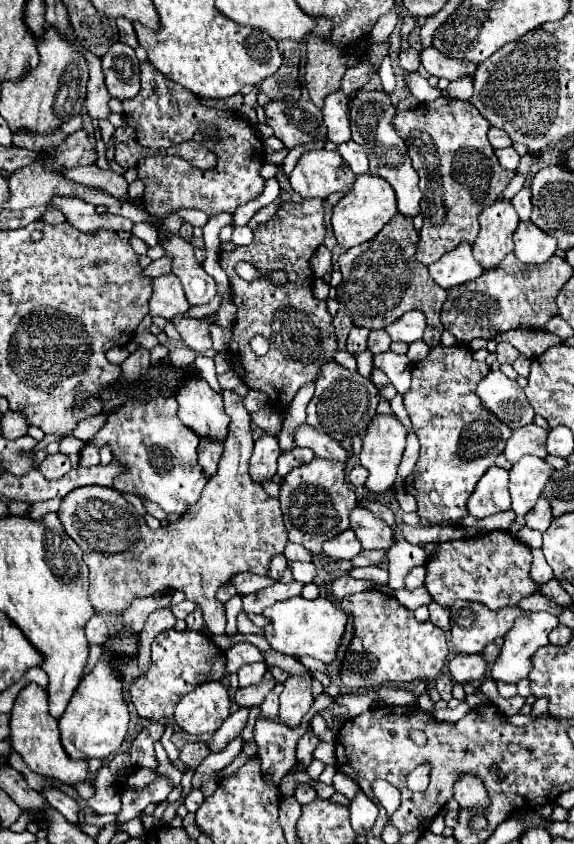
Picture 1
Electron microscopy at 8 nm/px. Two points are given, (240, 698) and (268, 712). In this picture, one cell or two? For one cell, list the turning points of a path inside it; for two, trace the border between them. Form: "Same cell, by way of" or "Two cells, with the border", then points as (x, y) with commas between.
Two cells, with the border (259, 707), (263, 703), (263, 700), (265, 700), (265, 698), (267, 697), (267, 694), (270, 694), (271, 690), (274, 690), (275, 686), (278, 684)

